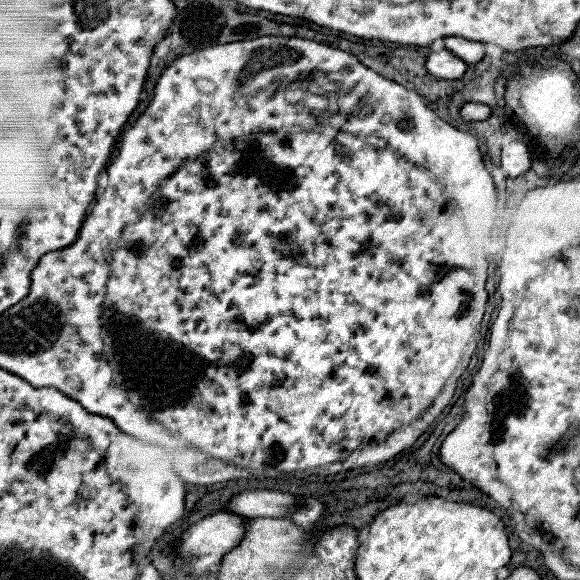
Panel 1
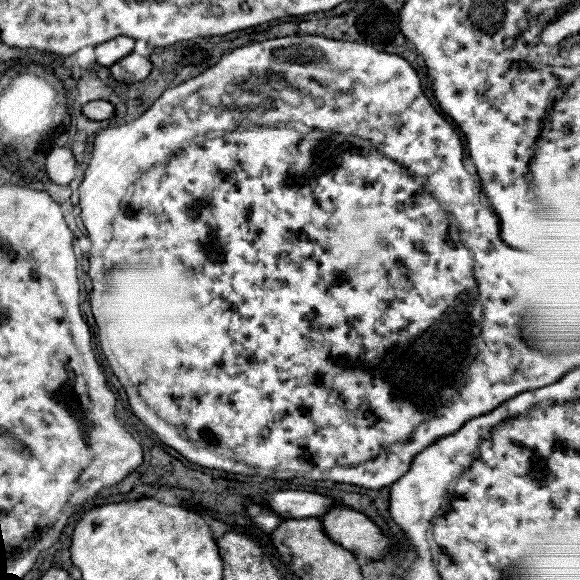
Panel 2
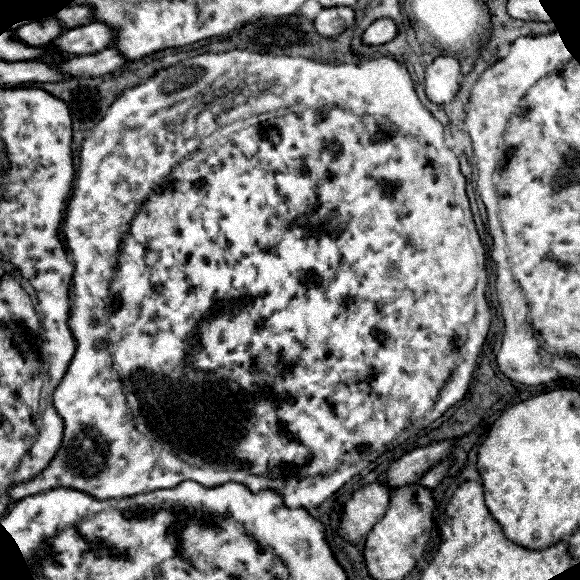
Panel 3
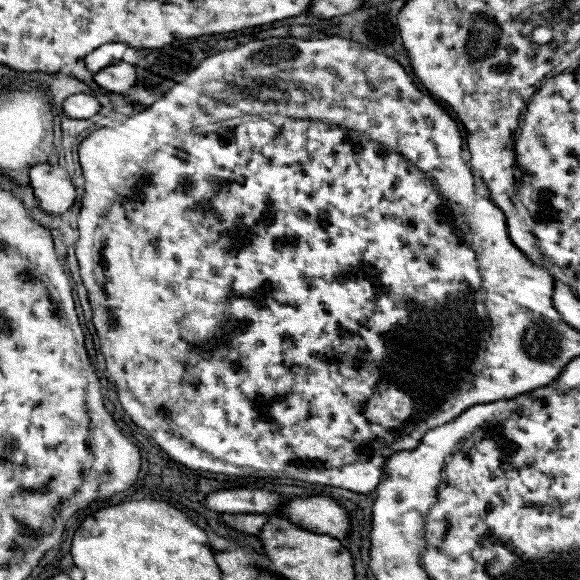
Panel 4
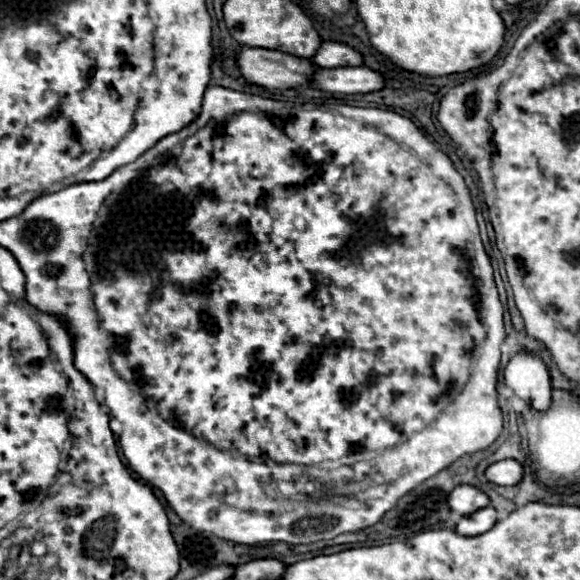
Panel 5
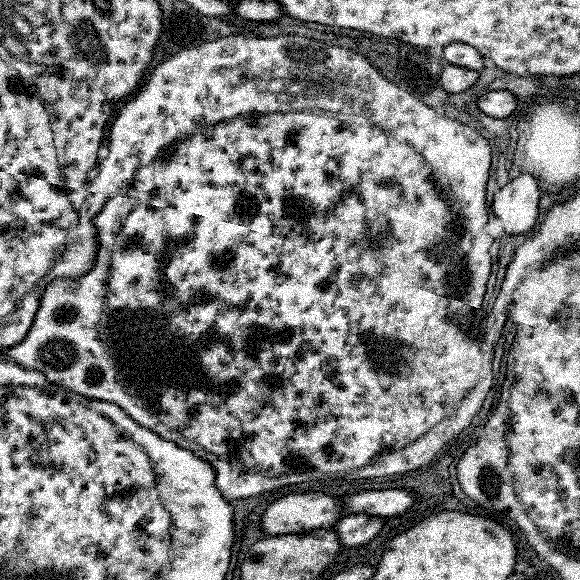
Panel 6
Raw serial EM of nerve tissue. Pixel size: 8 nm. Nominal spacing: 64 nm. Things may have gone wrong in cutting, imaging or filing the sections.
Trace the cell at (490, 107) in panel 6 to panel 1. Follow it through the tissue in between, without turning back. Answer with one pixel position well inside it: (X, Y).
(473, 112)

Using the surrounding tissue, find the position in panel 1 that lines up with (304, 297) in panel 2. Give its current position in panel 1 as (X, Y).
(275, 297)

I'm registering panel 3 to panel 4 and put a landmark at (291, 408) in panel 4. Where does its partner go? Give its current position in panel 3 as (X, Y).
(345, 395)

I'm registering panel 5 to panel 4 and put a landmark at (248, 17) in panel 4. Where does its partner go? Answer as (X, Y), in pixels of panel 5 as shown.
(331, 563)

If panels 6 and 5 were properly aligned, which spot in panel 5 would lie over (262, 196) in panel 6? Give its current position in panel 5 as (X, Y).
(275, 381)

